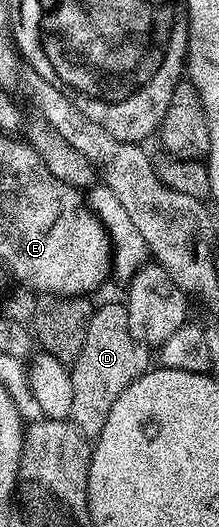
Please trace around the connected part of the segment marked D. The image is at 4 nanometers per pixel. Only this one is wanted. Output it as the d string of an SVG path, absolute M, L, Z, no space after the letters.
M121 300L106 301L95 308L84 335L84 347L69 366L72 379L72 411L69 420L87 439L96 439L104 431L112 403L124 395L129 385L151 368L151 350L137 341L128 327L128 311Z

